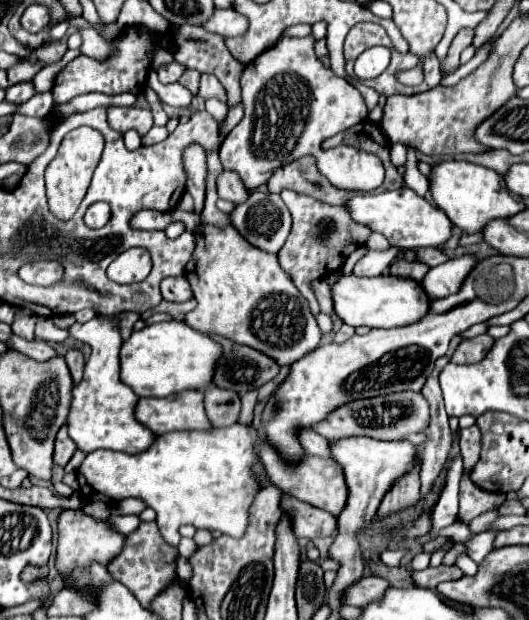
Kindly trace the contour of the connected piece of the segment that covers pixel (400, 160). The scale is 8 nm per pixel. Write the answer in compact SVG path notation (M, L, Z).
M396 143L396 145L392 145L392 147L390 147L390 157L392 157L394 167L404 165L404 163L406 163L406 155L408 155L408 149L406 149L404 145Z

